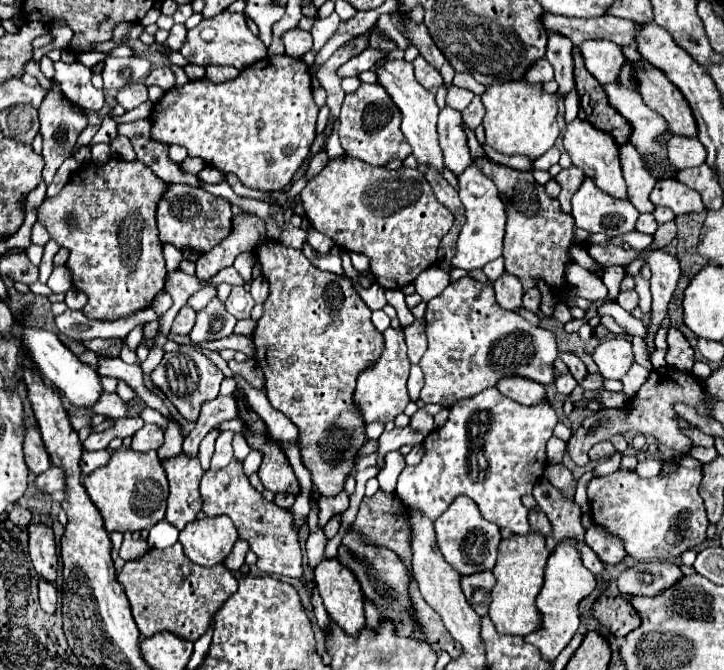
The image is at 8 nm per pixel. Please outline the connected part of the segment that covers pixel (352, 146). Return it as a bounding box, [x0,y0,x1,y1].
[339,84,411,166]

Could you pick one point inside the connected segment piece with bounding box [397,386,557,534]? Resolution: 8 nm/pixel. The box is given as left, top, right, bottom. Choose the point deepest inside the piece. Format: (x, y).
(492, 450)

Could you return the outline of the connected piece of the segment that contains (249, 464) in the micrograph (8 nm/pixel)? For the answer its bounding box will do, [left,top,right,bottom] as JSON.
[243,450,259,476]

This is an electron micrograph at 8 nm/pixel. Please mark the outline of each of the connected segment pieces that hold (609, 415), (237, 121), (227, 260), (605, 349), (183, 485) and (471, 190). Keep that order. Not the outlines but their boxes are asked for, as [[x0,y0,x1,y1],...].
[[567,366,707,466],[151,56,317,192],[195,214,265,282],[591,336,633,380],[165,454,203,530],[451,164,505,270]]

